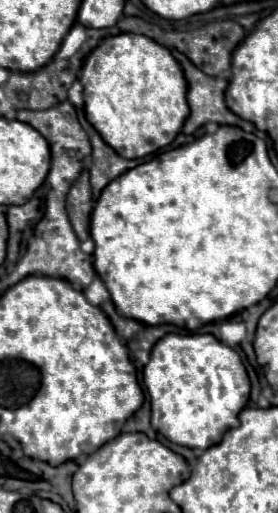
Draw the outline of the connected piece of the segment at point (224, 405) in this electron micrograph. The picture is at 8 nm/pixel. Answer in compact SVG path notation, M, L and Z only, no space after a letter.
M210 333L164 335L150 351L142 381L150 395L152 427L168 441L190 449L218 445L228 429L238 427L238 413L250 395L250 379L240 355Z

